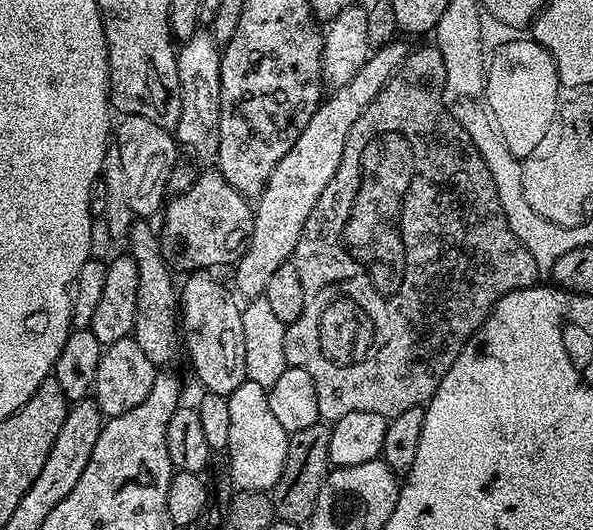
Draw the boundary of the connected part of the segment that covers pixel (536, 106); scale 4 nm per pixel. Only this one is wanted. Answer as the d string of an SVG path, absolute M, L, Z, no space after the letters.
M503 24L495 25L494 44L502 44L502 54L496 58L494 66L486 66L484 94L486 97L486 105L490 111L495 126L500 131L500 135L504 137L505 151L513 154L523 164L523 162L526 161L526 152L530 152L530 150L534 152L534 150L538 150L538 146L542 146L542 144L536 144L536 142L542 138L542 134L544 134L544 130L546 130L546 124L548 124L548 120L550 120L550 116L552 116L552 110L554 110L554 94L558 94L558 76L560 76L560 64L558 64L558 62L554 62L554 60L550 58L550 54L548 54L548 40L546 40L546 44L544 44L544 46L538 46L538 44L534 44L532 40L524 40L524 38L518 34L519 28L519 26L505 26Z

